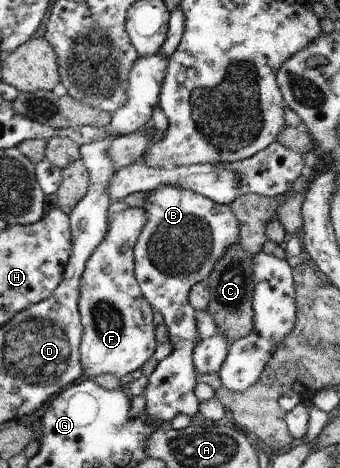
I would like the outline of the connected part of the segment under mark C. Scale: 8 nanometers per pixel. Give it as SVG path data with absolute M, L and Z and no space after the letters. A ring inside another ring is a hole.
M239 242L233 244L217 261L212 275L207 279L210 302L205 311L214 317L218 327L217 334L223 334L229 340L248 336L255 325L255 311L252 308L255 288L252 277L254 267L252 255L245 251Z

